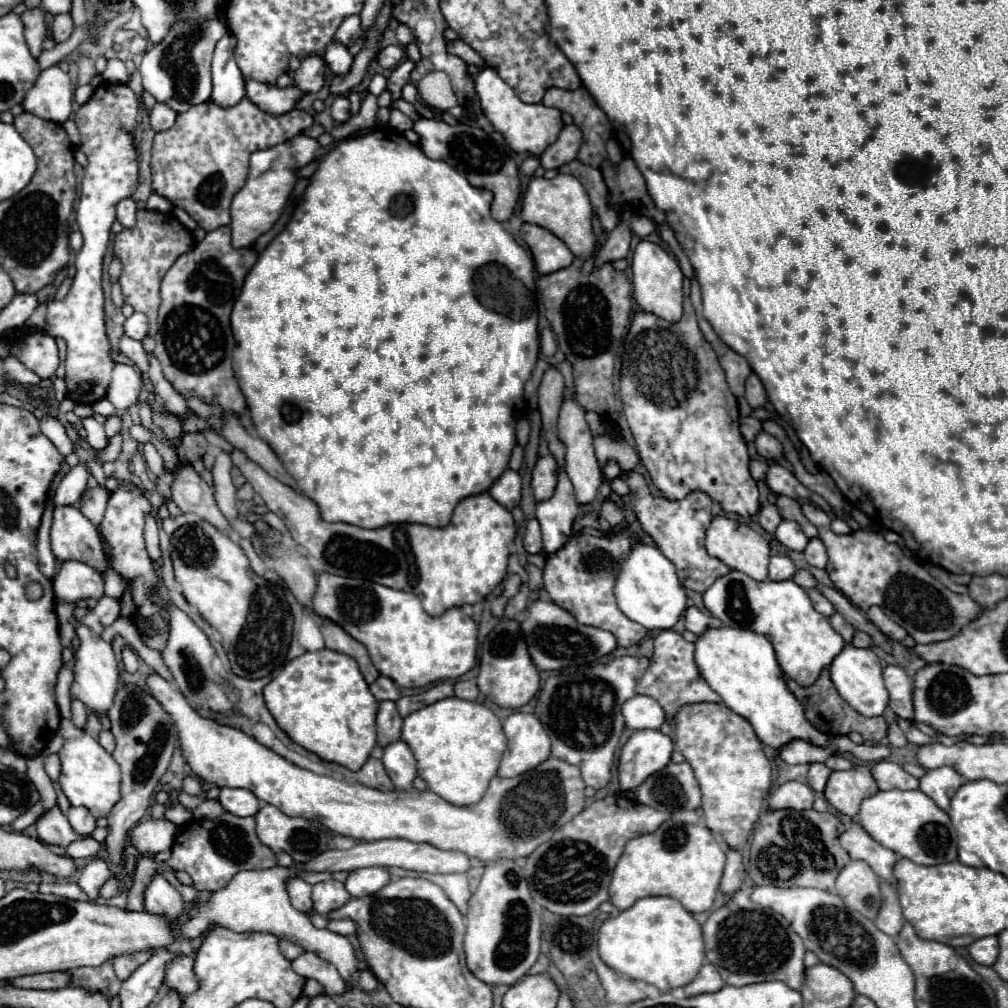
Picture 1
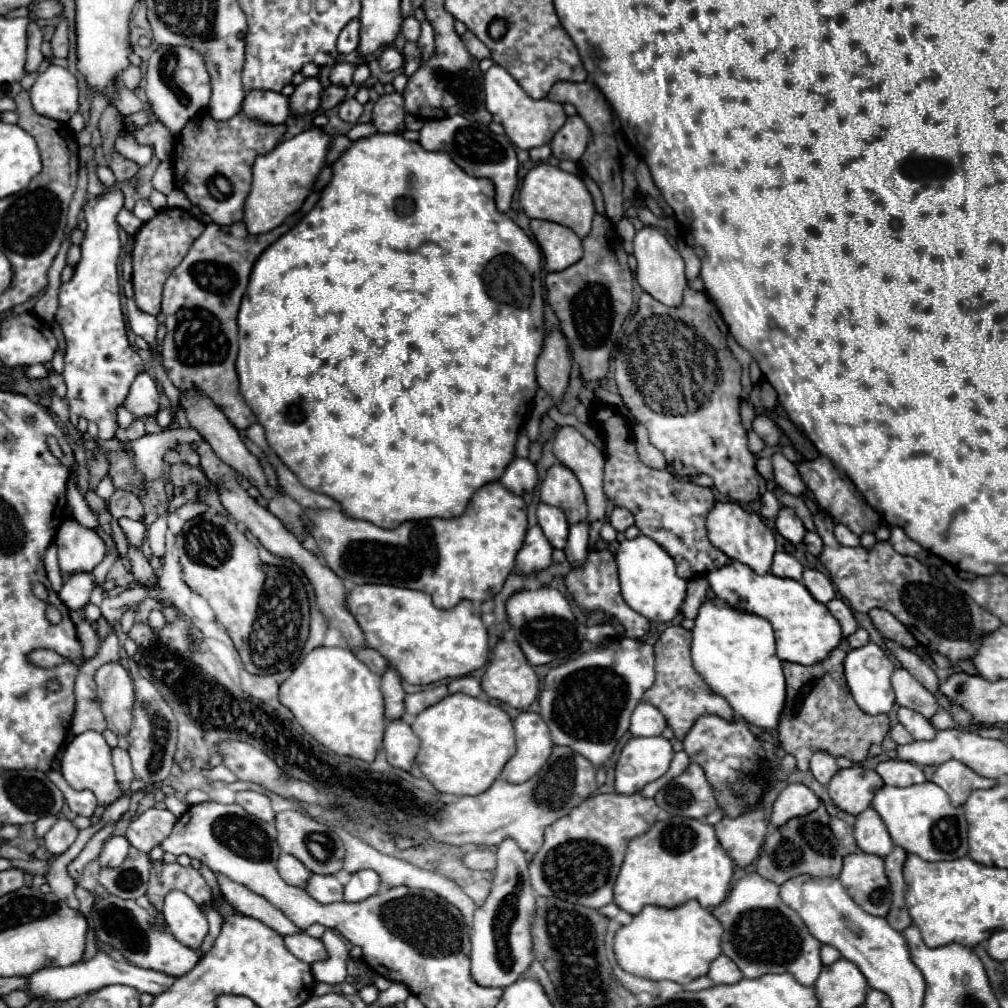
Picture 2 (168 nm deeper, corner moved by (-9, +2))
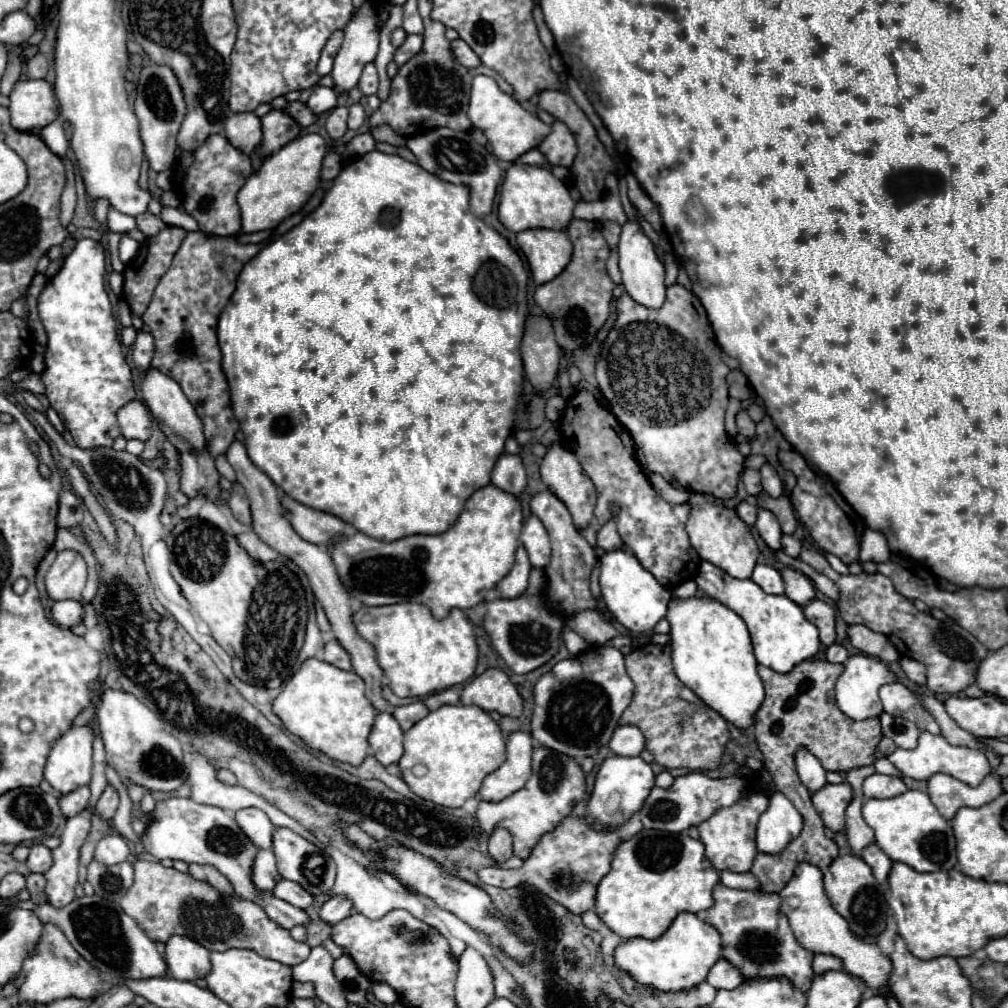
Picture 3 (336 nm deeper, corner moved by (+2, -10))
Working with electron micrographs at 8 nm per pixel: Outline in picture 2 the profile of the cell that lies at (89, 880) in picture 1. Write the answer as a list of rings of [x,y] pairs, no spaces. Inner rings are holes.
[[[113,836],[103,844],[103,850],[99,854],[99,866],[101,868],[119,868],[127,856],[129,842],[123,836]]]

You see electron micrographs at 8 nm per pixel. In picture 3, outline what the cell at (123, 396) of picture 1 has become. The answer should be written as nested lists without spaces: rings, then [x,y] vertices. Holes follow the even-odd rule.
[[[132,400],[118,410],[118,424],[126,440],[136,438],[136,440],[146,442],[152,434],[150,412],[140,400]]]

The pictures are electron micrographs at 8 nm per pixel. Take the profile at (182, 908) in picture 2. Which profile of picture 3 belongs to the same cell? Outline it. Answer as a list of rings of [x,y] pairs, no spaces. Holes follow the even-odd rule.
[[[172,936],[166,944],[166,964],[168,972],[176,980],[196,982],[206,978],[212,970],[210,950],[202,948],[198,942],[186,936]]]

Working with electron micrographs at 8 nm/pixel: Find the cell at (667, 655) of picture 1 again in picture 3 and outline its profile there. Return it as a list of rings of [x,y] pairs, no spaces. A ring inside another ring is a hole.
[[[646,644],[630,654],[626,654],[626,670],[628,676],[634,682],[634,698],[630,706],[624,710],[620,718],[620,726],[632,724],[638,726],[640,732],[644,734],[646,740],[646,750],[652,752],[654,762],[664,766],[664,768],[688,768],[688,770],[716,770],[720,768],[722,752],[726,748],[726,742],[730,738],[728,732],[728,722],[710,706],[706,706],[686,684],[682,684],[672,668],[670,660],[670,648],[668,646],[658,646],[658,644]]]

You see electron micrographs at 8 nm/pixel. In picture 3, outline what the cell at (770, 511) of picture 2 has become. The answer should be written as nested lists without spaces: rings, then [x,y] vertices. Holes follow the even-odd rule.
[[[740,502],[738,506],[736,506],[736,512],[738,512],[738,516],[748,524],[748,526],[752,526],[754,524],[754,520],[756,520],[756,506],[752,506],[752,504],[748,504],[748,502]]]

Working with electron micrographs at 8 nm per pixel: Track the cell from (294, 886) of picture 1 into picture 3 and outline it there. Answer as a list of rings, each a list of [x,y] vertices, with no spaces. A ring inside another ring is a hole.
[[[260,850],[254,858],[252,864],[252,882],[260,888],[260,890],[272,890],[276,880],[280,880],[278,870],[276,870],[276,858],[272,850]]]

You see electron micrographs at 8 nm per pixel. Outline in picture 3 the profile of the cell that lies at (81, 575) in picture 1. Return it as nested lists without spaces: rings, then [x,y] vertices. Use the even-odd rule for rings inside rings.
[[[58,600],[50,608],[52,620],[62,628],[74,628],[82,622],[82,606],[76,600]]]

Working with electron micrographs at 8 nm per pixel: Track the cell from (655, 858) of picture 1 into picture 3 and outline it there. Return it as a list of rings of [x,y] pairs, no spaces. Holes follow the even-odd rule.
[[[642,830],[636,836],[620,842],[612,856],[612,866],[610,872],[598,882],[596,888],[596,914],[600,920],[618,936],[622,938],[646,938],[646,940],[656,940],[662,936],[672,920],[680,912],[700,912],[708,910],[714,900],[712,900],[712,890],[718,884],[718,870],[706,860],[704,856],[704,846],[700,840],[690,838],[686,832],[680,834],[670,834],[670,832],[658,832],[658,830]]]

